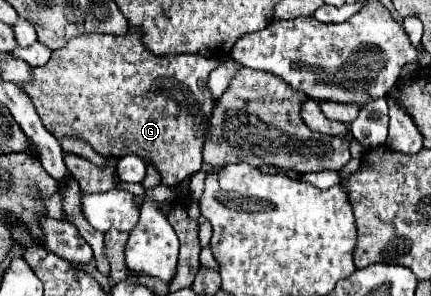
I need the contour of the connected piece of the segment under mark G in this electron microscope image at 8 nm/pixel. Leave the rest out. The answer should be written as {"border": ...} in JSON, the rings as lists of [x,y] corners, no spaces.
{"border":[[[133,29],[123,37],[101,33],[79,35],[65,47],[53,51],[45,65],[35,67],[33,75],[37,75],[37,83],[25,93],[31,97],[45,129],[55,135],[55,139],[81,139],[103,157],[121,159],[125,155],[137,155],[145,165],[153,165],[159,171],[161,185],[177,187],[201,169],[205,131],[215,107],[207,77],[217,65],[219,59],[203,55],[155,57],[141,45],[141,35]]]}

